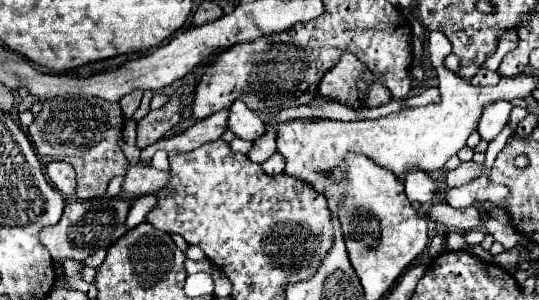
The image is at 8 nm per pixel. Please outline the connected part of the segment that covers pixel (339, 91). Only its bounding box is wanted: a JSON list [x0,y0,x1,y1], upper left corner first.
[319,54,365,110]

